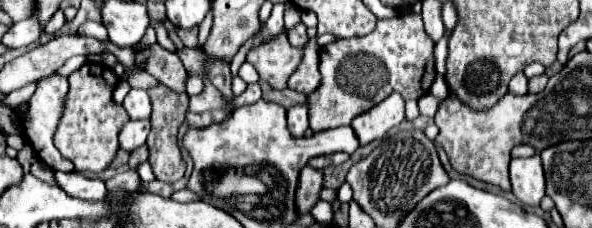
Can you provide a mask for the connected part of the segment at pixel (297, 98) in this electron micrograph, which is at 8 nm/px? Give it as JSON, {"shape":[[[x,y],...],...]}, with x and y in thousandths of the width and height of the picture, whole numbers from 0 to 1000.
{"shape":[[[436,351],[443,404],[446,404],[446,439],[456,439],[456,447],[466,447],[466,456],[476,456],[480,474],[493,474],[500,456],[517,456],[517,421],[507,412],[507,404],[497,404],[497,395],[463,395],[456,368],[449,368],[446,351]]]}

